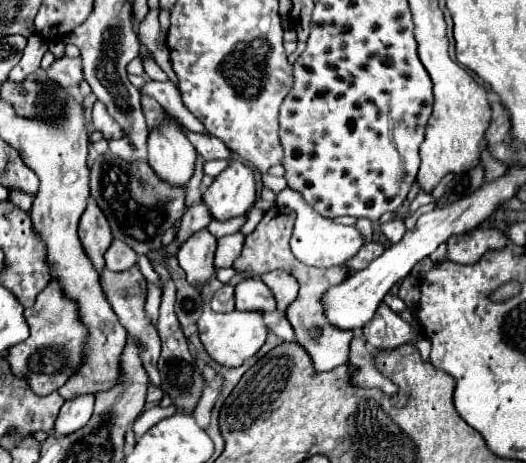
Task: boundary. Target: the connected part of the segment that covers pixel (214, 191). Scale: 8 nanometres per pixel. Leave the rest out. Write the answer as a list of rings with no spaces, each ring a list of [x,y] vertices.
[[[231,161],[203,193],[203,201],[219,221],[243,215],[253,205],[255,197],[255,169],[241,161]]]

